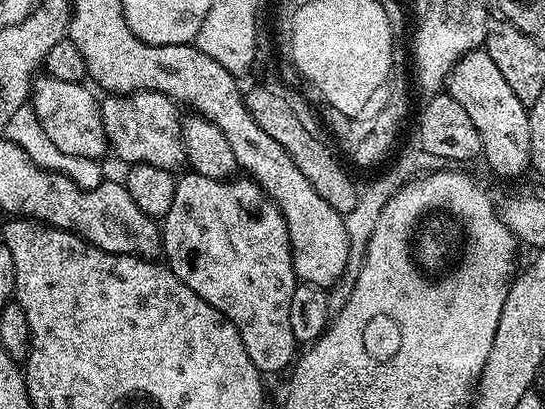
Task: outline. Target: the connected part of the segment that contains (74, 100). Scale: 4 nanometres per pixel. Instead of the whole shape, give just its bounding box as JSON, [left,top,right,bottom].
[31,76,107,160]

